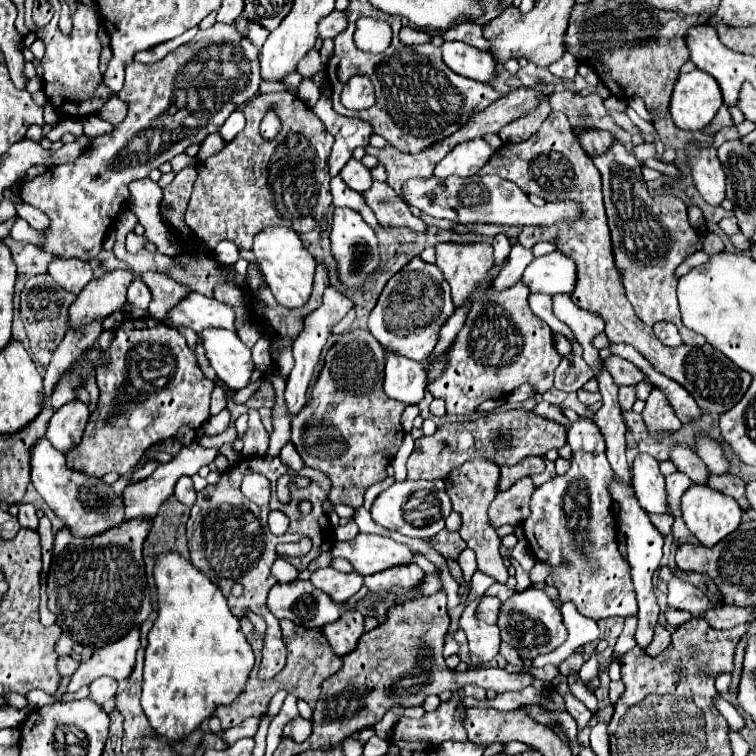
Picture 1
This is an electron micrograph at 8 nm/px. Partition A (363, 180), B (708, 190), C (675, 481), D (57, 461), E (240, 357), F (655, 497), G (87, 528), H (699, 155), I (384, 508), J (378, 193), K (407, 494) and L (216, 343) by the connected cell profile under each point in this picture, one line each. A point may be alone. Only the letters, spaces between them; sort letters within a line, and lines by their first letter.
A
B H
C
D G
E L
F
I K
J

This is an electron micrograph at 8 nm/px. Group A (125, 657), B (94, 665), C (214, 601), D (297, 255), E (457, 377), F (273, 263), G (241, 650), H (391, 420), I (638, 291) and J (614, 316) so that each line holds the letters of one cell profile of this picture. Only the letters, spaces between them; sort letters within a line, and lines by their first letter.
A B
C G
D F
E
H
I
J

